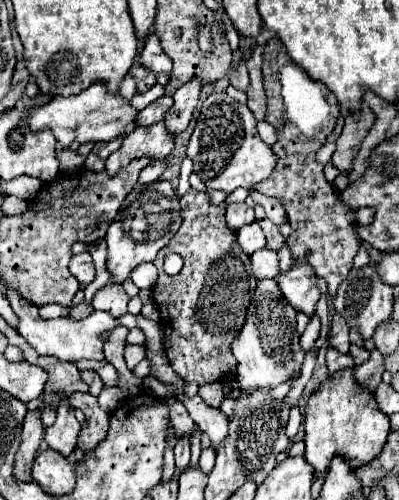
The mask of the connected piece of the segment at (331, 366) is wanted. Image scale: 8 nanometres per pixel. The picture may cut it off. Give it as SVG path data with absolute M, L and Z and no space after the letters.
M328 346L326 348L326 366L328 366L328 372L334 374L338 370L344 370L344 368L354 368L354 362L352 362L352 356L350 354L340 354L336 348Z

